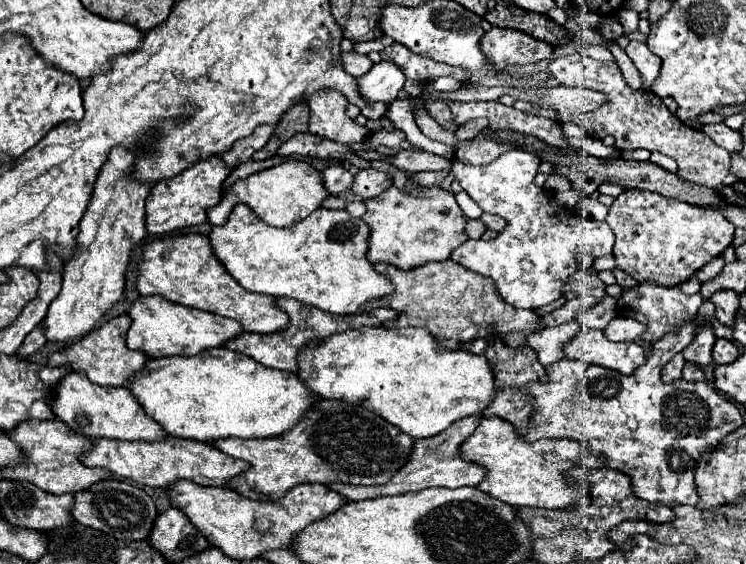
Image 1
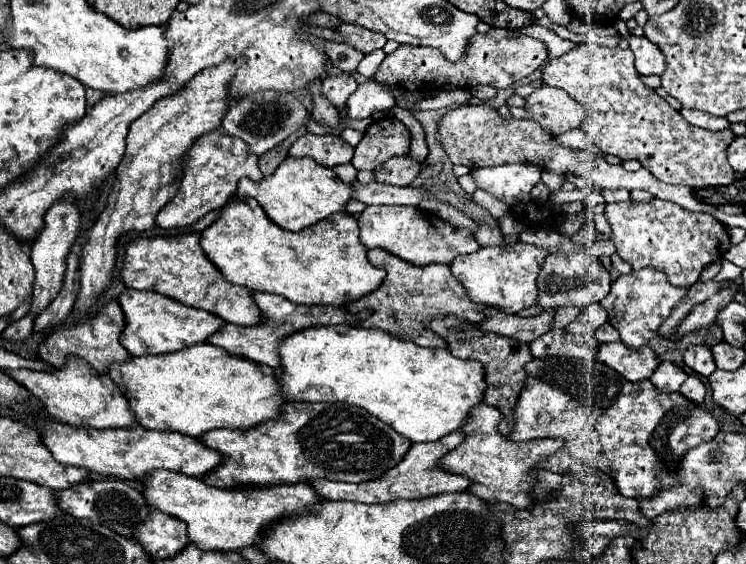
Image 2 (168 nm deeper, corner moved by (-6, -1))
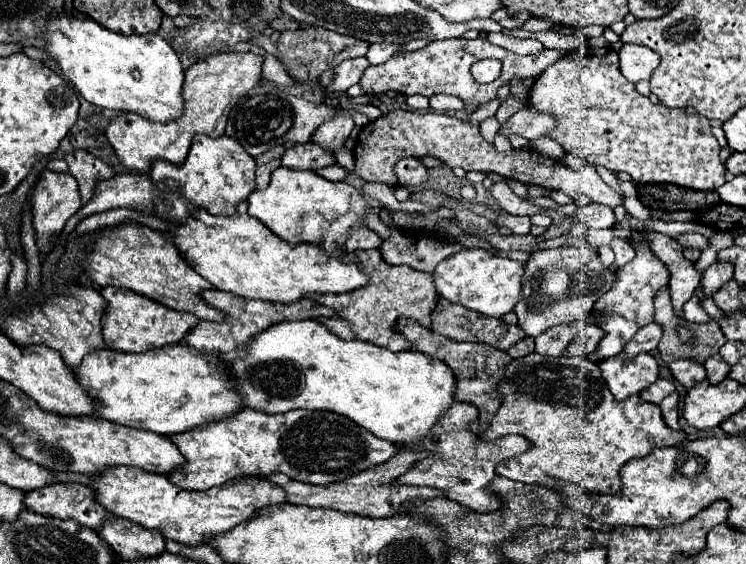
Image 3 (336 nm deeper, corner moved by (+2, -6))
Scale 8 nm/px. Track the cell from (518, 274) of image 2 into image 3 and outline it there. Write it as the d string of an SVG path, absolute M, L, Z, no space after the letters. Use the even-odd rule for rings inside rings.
M460 250L458 254L442 260L432 272L436 290L446 300L494 318L502 318L506 312L514 310L516 300L520 300L522 274L524 274L522 262L502 258L486 250Z

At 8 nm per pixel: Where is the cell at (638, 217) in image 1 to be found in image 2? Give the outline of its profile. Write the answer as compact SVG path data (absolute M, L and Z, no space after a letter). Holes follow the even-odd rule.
M628 199L624 203L608 203L604 215L612 227L616 253L624 261L628 261L632 265L632 269L654 267L654 269L666 273L668 283L674 287L686 287L688 289L690 285L694 285L698 281L698 275L702 273L702 269L706 265L722 259L730 247L728 229L720 221L716 221L710 213L692 213L692 211L684 209L682 205L672 205L670 201L652 199L646 203L636 203L632 199Z

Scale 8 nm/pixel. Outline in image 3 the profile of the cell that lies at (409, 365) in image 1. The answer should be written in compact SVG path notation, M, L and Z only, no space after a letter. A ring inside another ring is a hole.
M316 320L278 322L276 326L262 330L256 338L252 338L248 354L240 358L240 362L226 364L226 368L234 378L240 396L244 396L246 408L254 408L264 414L284 414L296 408L328 410L342 414L378 438L396 444L422 440L448 406L452 406L456 388L454 372L440 360L416 350L390 352L364 340L342 340Z

